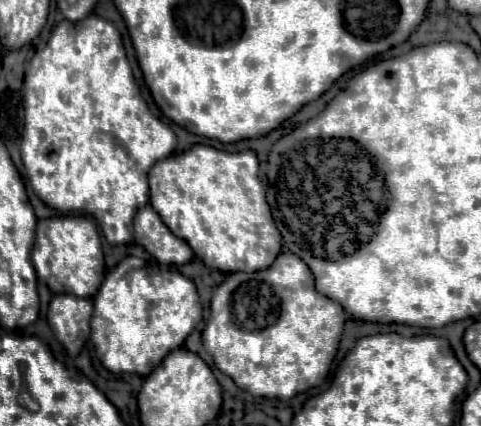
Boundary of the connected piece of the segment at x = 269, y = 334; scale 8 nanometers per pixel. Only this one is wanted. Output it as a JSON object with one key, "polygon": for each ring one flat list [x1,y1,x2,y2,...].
{"polygon":[[280,252,274,264,252,274,230,274,212,294,210,318,202,332,202,344,214,358,220,372,230,376,238,388,274,400,290,400,300,392,316,388,328,376,332,358,344,330,346,314,342,306,316,292,310,268,292,252]]}

